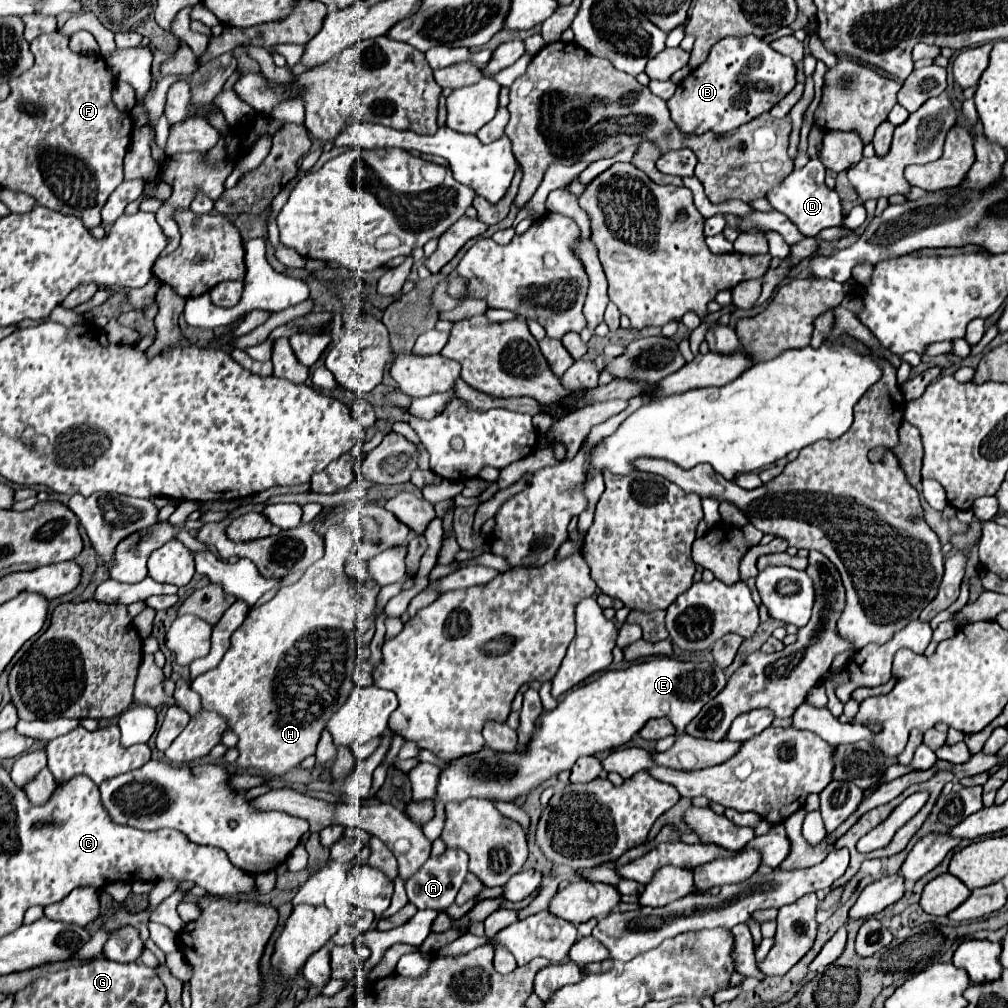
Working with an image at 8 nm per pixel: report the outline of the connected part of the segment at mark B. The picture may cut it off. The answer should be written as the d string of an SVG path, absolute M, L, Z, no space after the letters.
M754 35L728 37L716 43L708 59L678 85L676 93L668 99L668 109L672 121L684 133L726 133L770 111L772 105L794 89L794 75L792 59L776 53L766 41Z

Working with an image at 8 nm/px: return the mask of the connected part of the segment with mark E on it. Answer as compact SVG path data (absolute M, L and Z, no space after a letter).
M658 657L654 661L646 661L646 663L628 667L628 669L606 671L596 681L590 681L590 683L580 685L580 687L572 687L566 693L566 699L562 699L556 709L544 711L540 715L538 725L536 725L530 741L526 743L526 747L522 751L498 753L498 751L490 751L490 747L484 747L476 755L462 755L460 759L452 759L440 771L436 797L434 797L436 815L434 815L432 821L428 821L428 829L424 829L424 835L430 841L440 837L440 833L444 829L444 819L446 819L446 811L444 811L446 803L464 801L464 799L474 797L474 799L508 801L508 803L520 805L520 801L524 801L538 785L542 785L550 777L558 775L560 771L570 769L580 757L610 751L610 749L616 749L616 747L628 743L644 727L644 723L648 719L668 715L668 719L676 727L676 733L684 733L684 727L710 701L710 693L712 693L712 699L714 699L724 689L724 685L726 685L726 677L724 677L722 669L718 667L718 673L716 673L714 665L710 665L708 661L702 661L702 663L688 661L688 663L684 663L684 661L676 661L676 659L670 659L670 657Z

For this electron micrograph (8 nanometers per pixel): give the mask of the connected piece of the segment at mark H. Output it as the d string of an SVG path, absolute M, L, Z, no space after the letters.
M330 527L324 535L324 557L316 561L292 585L280 587L264 605L250 607L246 621L232 633L230 649L216 669L198 675L192 689L202 697L202 705L228 719L230 729L238 735L240 757L238 771L258 769L268 775L282 775L296 767L304 757L316 751L320 733L328 715L334 715L354 689L358 633L356 633L356 589L348 587L344 563L358 537L350 529Z

